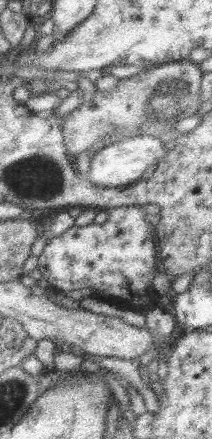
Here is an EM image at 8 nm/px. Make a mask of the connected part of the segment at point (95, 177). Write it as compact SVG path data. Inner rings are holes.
M144 135L126 139L122 143L104 148L91 159L91 172L88 179L102 187L126 187L142 179L144 171L148 171L150 167L157 168L167 153L169 151L166 149L166 143L160 141L158 137Z

